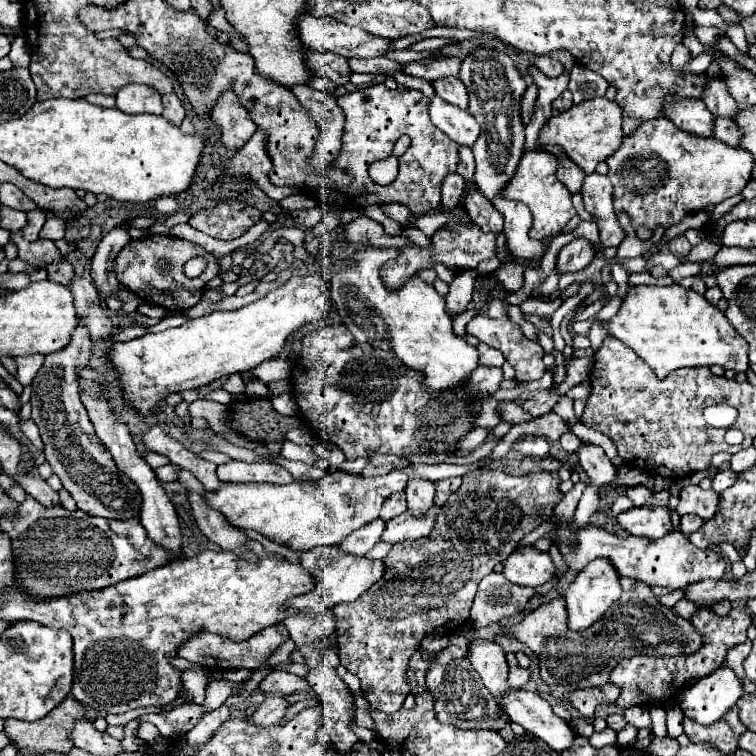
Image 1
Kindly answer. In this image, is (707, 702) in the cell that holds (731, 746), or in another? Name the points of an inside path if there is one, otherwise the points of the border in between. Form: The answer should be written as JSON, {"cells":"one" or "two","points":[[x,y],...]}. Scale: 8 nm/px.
{"cells":"two","points":[[684,718],[693,720],[693,722],[697,722],[697,724],[711,725],[715,724],[717,720],[720,720],[730,709],[736,708]]}

